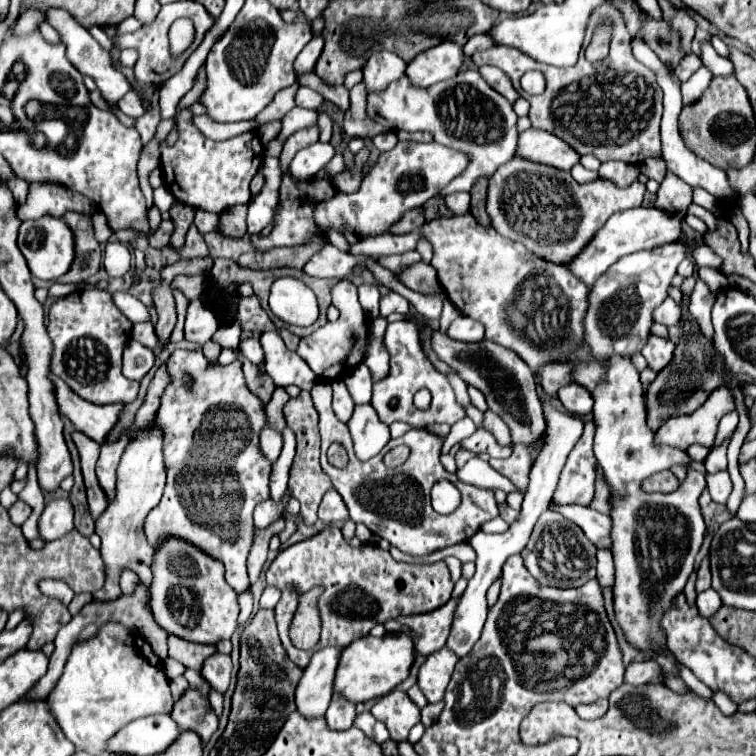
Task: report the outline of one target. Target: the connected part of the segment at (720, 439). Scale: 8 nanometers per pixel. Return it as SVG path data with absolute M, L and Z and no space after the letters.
M732 411L726 414L719 423L717 430L717 438L715 438L715 444L713 444L713 448L717 448L717 446L721 446L723 442L725 442L725 438L729 438L731 434L733 434L733 430L730 430L730 423L732 420L724 420L724 419L732 419Z

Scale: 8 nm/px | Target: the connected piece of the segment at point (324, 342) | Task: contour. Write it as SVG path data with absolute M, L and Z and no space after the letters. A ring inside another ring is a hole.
M341 280L333 286L333 304L339 310L339 320L333 324L325 324L323 328L315 330L311 336L305 336L299 340L297 354L303 356L303 360L311 366L311 370L317 374L317 378L337 380L343 370L353 368L363 362L365 348L369 342L369 316L361 308L357 300L357 286L351 280Z

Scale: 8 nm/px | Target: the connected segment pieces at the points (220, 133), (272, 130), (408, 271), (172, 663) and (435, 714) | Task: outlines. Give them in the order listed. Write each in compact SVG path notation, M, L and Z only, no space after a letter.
M195 116L195 126L213 140L225 140L231 136L237 136L241 132L251 132L257 130L257 122L255 120L247 120L247 122L215 122L209 116Z
M273 121L261 126L258 130L259 137L263 144L267 144L277 137L282 128L281 121Z
M417 262L409 268L405 268L403 272L397 274L397 278L411 290L415 292L423 292L423 294L431 294L441 290L441 286L437 284L437 272L431 264L425 262Z
M167 657L163 661L163 665L168 678L175 678L183 675L186 669L180 662L177 662L171 657Z
M437 702L437 704L427 704L423 710L421 710L421 722L425 724L425 726L431 726L437 718L439 718L439 714L441 714L441 710L443 710L443 702Z

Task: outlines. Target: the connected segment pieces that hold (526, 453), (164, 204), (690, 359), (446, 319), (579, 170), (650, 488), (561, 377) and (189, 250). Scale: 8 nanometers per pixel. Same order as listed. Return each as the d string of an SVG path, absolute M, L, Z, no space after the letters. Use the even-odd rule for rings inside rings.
M513 444L513 454L507 460L489 460L489 464L503 476L507 476L519 490L525 490L529 484L531 472L531 450L527 446Z
M159 186L159 188L153 192L153 204L155 204L161 212L167 212L173 202L175 202L175 198L171 198L171 192L169 192L165 186Z
M689 313L681 315L679 326L683 327L684 321L689 320L694 327L693 334L683 332L683 338L679 338L679 344L675 346L673 352L673 360L657 372L657 378L649 384L647 394L645 394L645 402L647 402L647 426L651 430L659 430L659 426L671 418L671 416L679 416L679 414L691 414L693 410L697 410L697 406L701 406L707 396L725 384L725 380L731 376L725 360L721 354L715 354L715 346L711 338L705 338L699 329L694 317Z
M449 299L444 300L444 305L440 318L439 331L446 335L447 328L450 326L451 322L459 315L459 310L453 305Z
M579 162L573 166L573 178L577 178L577 182L591 182L597 178L597 172L591 172L587 168L583 168Z
M663 470L645 478L641 482L641 488L645 492L673 492L677 488L677 478L669 470Z
M547 364L539 376L537 376L537 382L543 386L543 392L547 396L555 396L559 386L565 386L567 382L571 382L571 366L563 366L563 364Z
M191 226L191 230L187 232L187 240L185 246L179 250L181 258L197 258L197 256L209 256L207 246L203 242L203 236L199 234L199 230L195 226Z

